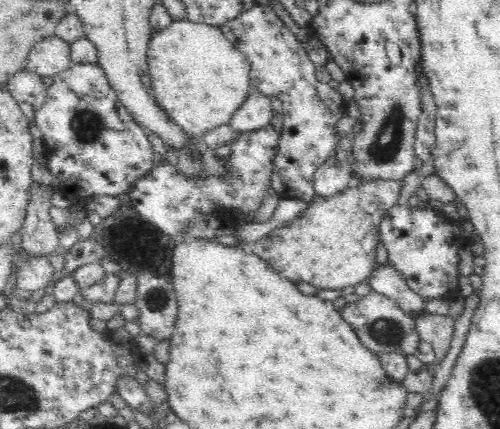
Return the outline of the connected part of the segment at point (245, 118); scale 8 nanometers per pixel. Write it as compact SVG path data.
M254 88L249 89L247 100L234 114L229 125L237 133L262 129L274 115L270 99Z

